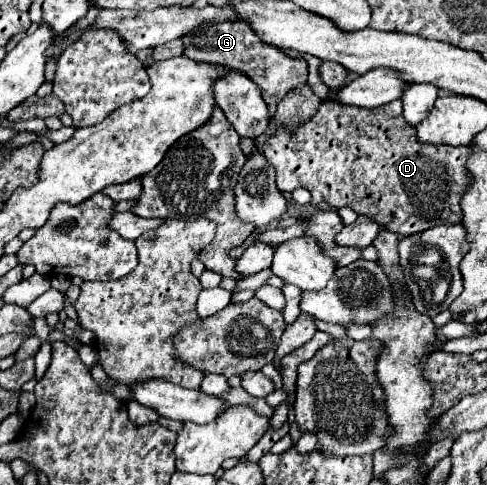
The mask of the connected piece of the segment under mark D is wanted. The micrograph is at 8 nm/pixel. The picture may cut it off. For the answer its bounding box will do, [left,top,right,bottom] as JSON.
[263,100,471,236]

